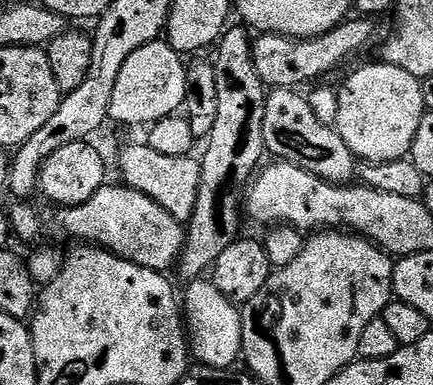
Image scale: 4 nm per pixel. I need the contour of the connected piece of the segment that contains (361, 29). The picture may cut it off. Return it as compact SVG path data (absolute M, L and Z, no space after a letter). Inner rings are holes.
M346 19L318 37L284 37L278 33L263 33L253 37L253 59L259 79L270 90L300 90L310 83L317 83L320 77L340 67L344 61L357 57L373 41L378 22L373 19ZM308 81L313 81L309 82ZM305 85L305 86L301 86Z

